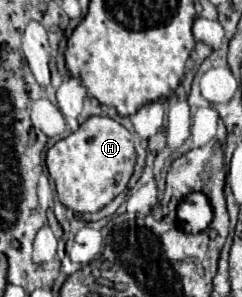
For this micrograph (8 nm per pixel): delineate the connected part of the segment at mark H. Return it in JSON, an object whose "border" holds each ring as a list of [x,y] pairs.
{"border":[[[90,116],[76,132],[48,148],[46,166],[56,184],[58,200],[76,214],[98,212],[128,188],[134,172],[136,150],[132,134],[108,116]]]}

